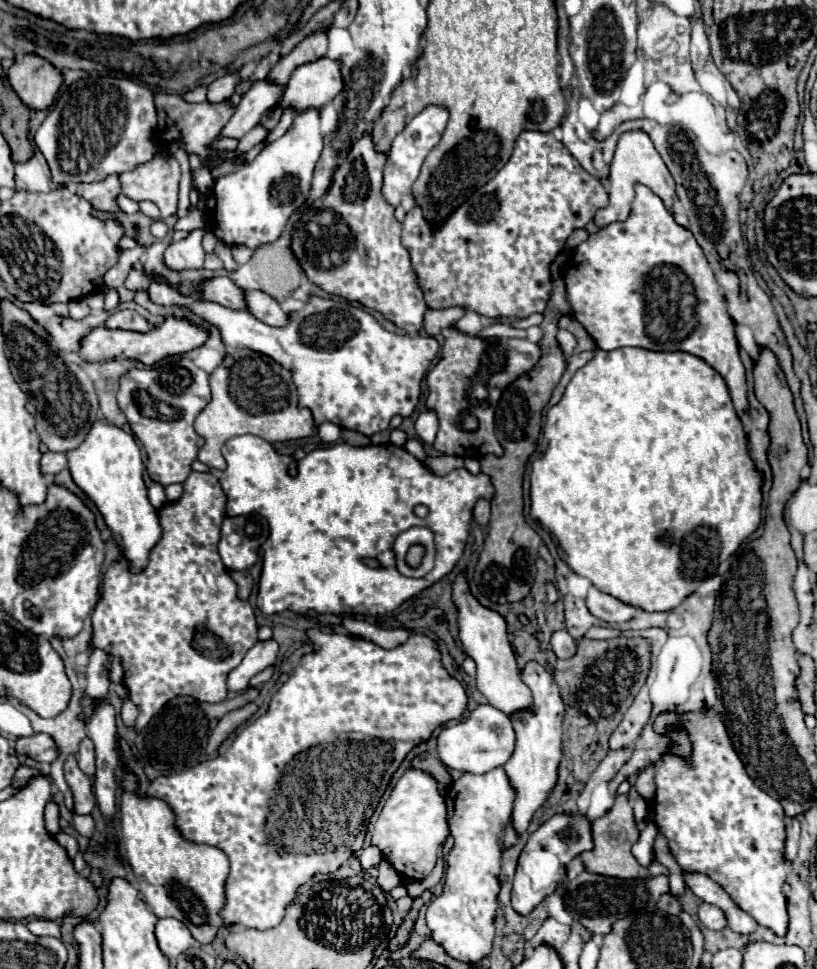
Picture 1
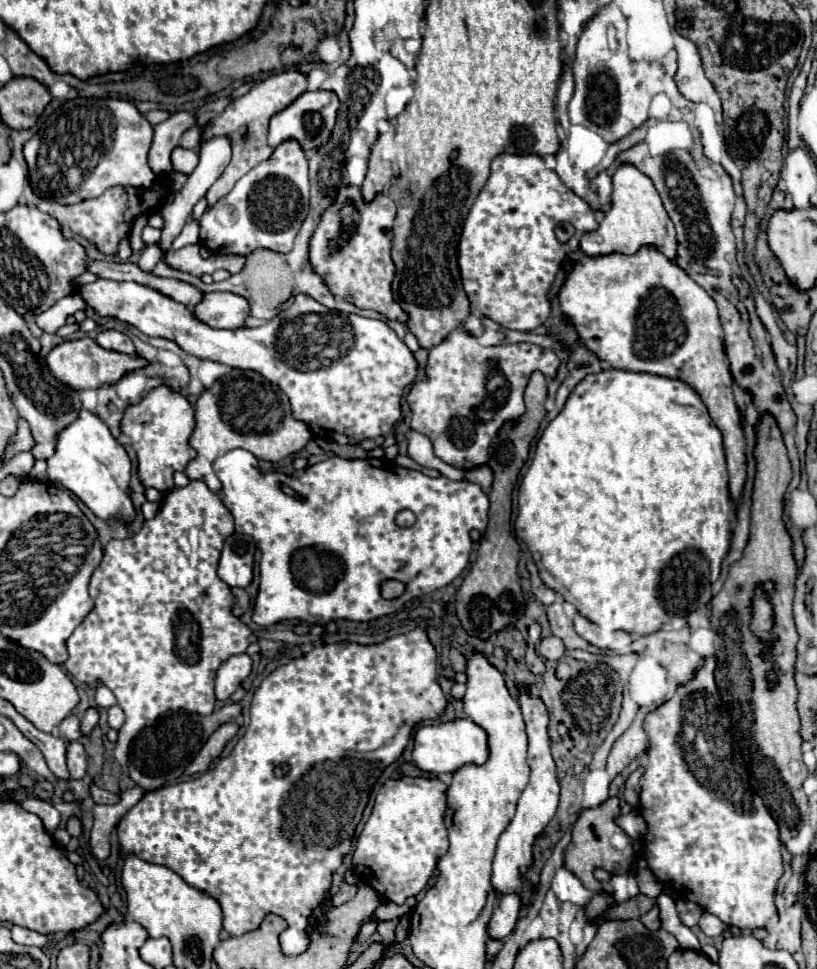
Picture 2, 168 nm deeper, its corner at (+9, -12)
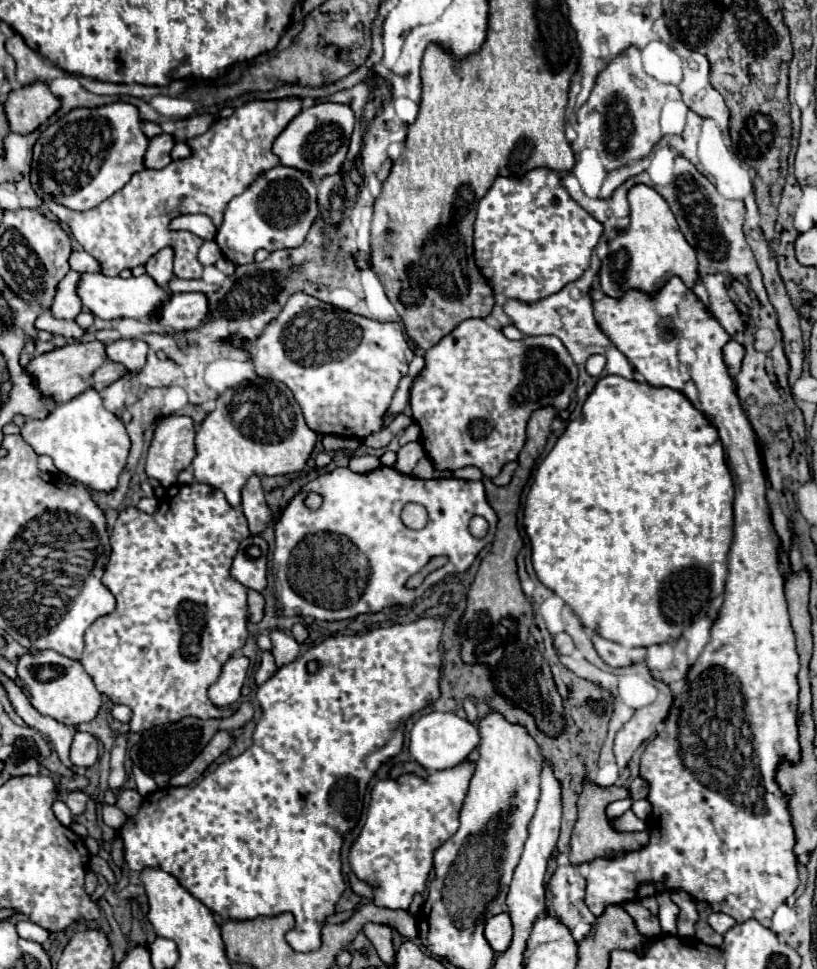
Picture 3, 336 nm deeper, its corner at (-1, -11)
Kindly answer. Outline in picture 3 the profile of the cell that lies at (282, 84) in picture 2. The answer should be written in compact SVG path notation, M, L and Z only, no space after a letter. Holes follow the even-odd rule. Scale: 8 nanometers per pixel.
M282 99L282 101L250 101L242 107L238 107L230 117L216 121L204 135L188 139L190 155L186 159L172 161L164 169L152 171L138 171L138 175L132 175L130 183L122 187L122 191L114 193L110 199L102 201L98 207L88 211L74 211L68 207L62 207L54 201L48 203L50 211L56 215L60 223L66 223L72 229L74 239L84 247L86 253L90 253L98 263L102 263L102 275L116 277L122 269L134 269L136 265L146 265L146 261L156 255L164 247L174 249L174 275L178 279L200 279L202 277L202 265L198 261L198 249L204 243L200 237L192 235L190 231L172 231L170 221L179 215L188 213L202 213L212 219L216 229L222 225L222 215L228 205L228 201L236 195L240 195L262 171L268 171L270 167L278 165L278 157L272 153L274 139L286 129L290 119L300 113L302 101L300 99Z

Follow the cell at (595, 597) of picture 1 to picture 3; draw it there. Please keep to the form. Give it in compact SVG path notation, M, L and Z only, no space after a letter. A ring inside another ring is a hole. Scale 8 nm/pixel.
M592 635L592 641L594 641L594 647L600 655L600 659L610 665L610 667L626 667L626 665L632 665L632 663L646 663L646 649L640 647L640 649L626 649L626 647L620 647L608 639L602 639L600 635Z

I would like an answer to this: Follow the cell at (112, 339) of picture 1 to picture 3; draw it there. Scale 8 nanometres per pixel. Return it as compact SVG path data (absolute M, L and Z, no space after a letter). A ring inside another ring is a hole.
M94 341L94 343L70 343L62 349L54 349L50 353L38 355L26 365L26 373L34 379L36 389L40 391L42 397L46 399L52 397L52 401L60 405L74 399L86 389L100 391L108 387L112 381L124 375L124 367L120 363L110 361L104 351L104 345L100 341Z

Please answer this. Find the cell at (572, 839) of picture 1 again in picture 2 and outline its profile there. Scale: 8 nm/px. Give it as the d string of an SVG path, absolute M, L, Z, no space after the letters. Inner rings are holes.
M518 892L512 894L504 894L498 902L498 906L494 908L494 914L490 918L488 924L488 932L492 938L504 940L508 934L512 934L518 918L522 914L522 900Z

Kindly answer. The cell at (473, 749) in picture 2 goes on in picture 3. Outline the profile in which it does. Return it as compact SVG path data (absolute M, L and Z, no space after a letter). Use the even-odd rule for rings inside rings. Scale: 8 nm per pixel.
M430 711L422 715L410 729L410 755L426 769L426 771L438 771L438 769L450 769L462 763L470 751L480 743L480 735L476 725L468 723L466 719L460 719L456 713L442 713L442 711Z

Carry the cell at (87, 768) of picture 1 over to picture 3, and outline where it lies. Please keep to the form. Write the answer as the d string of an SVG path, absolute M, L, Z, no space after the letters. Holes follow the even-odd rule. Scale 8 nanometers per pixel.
M82 731L74 733L74 741L70 745L70 759L74 765L90 767L96 763L98 753L100 753L100 743L94 735Z

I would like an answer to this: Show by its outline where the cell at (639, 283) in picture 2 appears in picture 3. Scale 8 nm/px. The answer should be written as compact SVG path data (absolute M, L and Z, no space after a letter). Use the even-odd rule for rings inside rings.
M672 277L654 297L648 297L644 293L638 291L626 291L626 295L622 299L612 299L612 297L602 297L600 301L594 301L594 315L602 327L602 331L612 339L612 343L628 357L628 361L634 365L636 373L642 375L642 379L652 385L652 387L670 387L682 395L686 395L686 399L690 399L690 403L702 411L702 415L708 419L708 423L712 427L716 427L718 437L722 441L722 449L726 455L726 465L730 469L732 481L734 481L734 489L736 489L736 499L734 499L734 541L730 547L730 557L728 557L728 579L726 579L726 591L724 591L724 603L718 611L718 617L714 619L712 627L710 627L710 641L704 645L700 657L696 659L696 663L692 665L690 673L688 673L688 691L686 697L676 697L668 719L666 719L666 729L662 729L644 749L642 761L640 761L640 777L648 781L650 785L650 795L648 801L652 803L652 815L648 821L648 831L650 831L650 843L638 851L630 851L626 855L614 857L614 859L594 859L590 861L590 869L586 875L586 905L588 909L598 917L602 915L606 905L622 905L626 901L634 901L634 899L644 899L648 897L648 889L652 889L654 893L660 891L686 891L688 895L692 895L696 901L706 901L710 903L710 907L714 911L726 913L730 917L734 917L738 923L744 923L748 919L756 919L760 921L764 927L770 927L772 915L776 911L778 905L782 905L796 889L798 889L798 871L796 871L796 855L794 855L794 845L796 845L796 835L794 835L794 827L790 823L790 811L788 811L788 797L782 793L782 789L776 783L776 771L782 759L786 759L788 763L798 763L800 761L800 743L798 743L798 681L796 681L796 673L798 673L798 653L796 653L796 643L794 643L794 633L790 627L790 617L788 617L788 609L786 609L786 597L784 597L784 579L778 567L778 549L774 543L774 535L772 535L772 521L770 521L770 507L766 501L766 475L764 475L764 467L762 467L762 455L756 443L756 433L746 417L746 413L742 411L742 405L738 401L736 389L734 389L734 381L728 375L728 369L722 361L722 347L730 341L730 335L722 329L722 325L716 321L716 317L706 311L702 307L702 303L698 301L698 297L694 295L692 289L688 289L678 277Z

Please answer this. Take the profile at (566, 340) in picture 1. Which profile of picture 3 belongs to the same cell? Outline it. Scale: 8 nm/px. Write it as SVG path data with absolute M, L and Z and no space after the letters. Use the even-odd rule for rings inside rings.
M470 317L424 353L424 367L410 389L410 405L414 421L420 425L420 443L438 471L474 465L486 477L496 477L506 463L518 459L526 443L526 425L532 411L542 407L566 409L576 393L576 385L578 367L558 337L540 335L510 341L484 319Z

